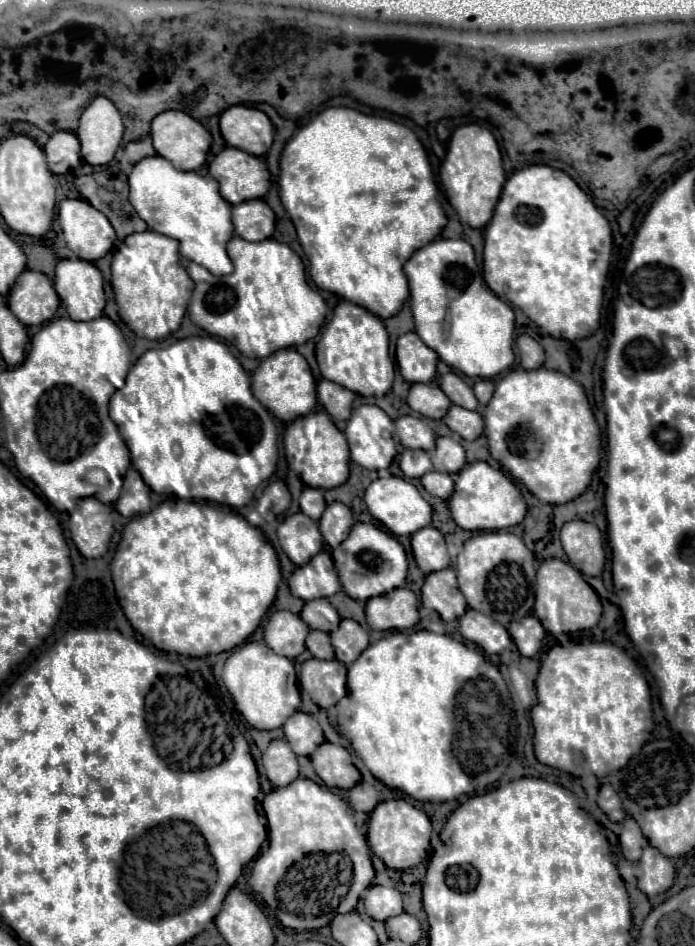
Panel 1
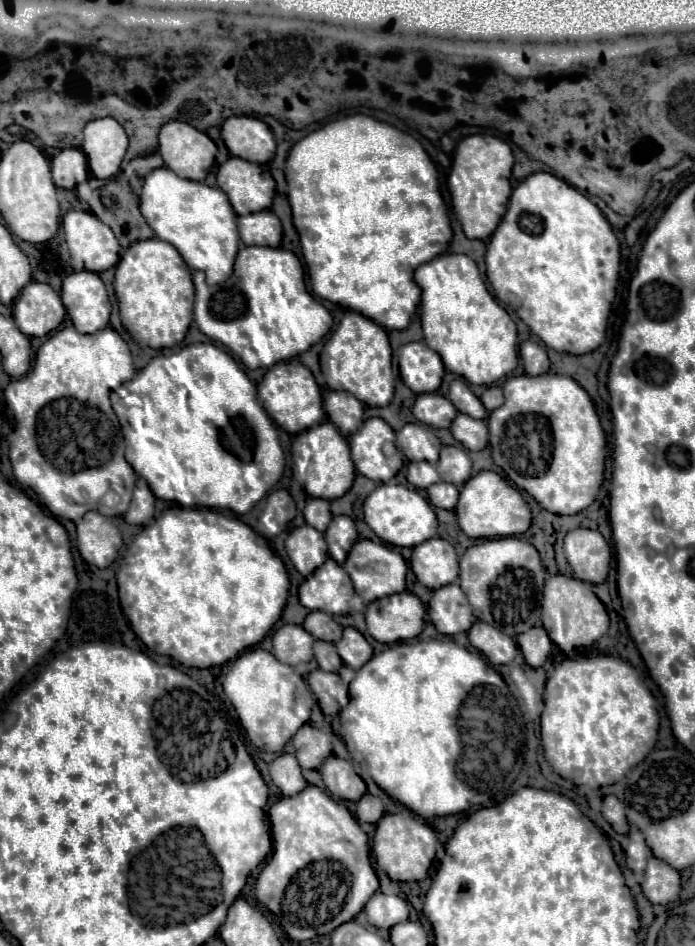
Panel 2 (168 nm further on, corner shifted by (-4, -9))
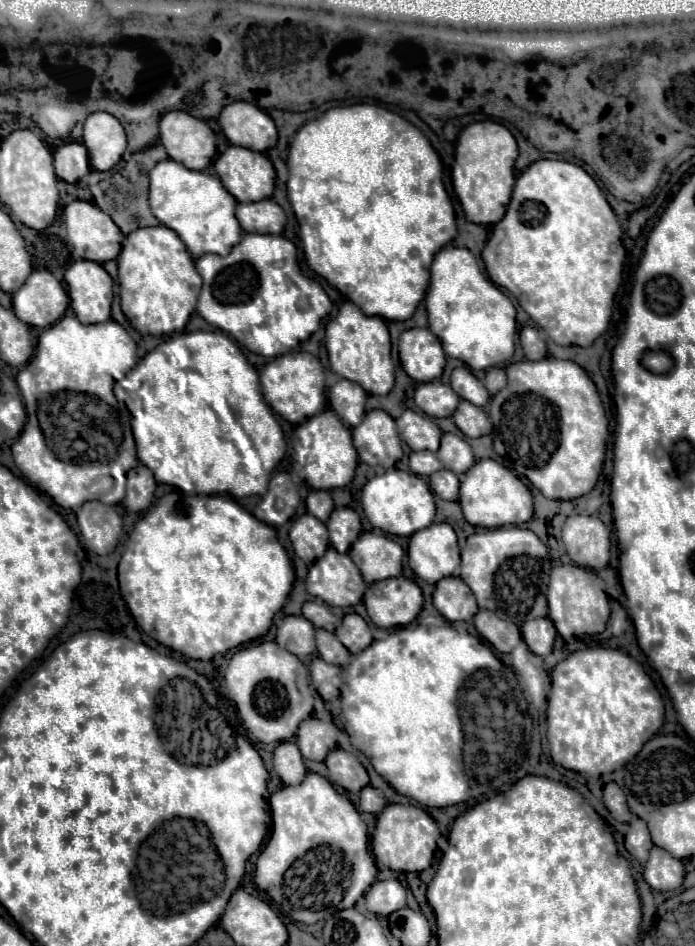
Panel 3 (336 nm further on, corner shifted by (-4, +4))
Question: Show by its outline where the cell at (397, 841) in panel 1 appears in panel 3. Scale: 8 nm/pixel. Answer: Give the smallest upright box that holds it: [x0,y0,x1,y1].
[371,803,439,871]

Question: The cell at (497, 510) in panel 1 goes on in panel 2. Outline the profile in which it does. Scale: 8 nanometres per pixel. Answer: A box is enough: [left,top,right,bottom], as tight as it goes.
[455,472,531,538]

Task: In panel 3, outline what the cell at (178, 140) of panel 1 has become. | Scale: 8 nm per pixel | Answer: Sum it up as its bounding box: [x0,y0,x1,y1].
[161,111,217,171]

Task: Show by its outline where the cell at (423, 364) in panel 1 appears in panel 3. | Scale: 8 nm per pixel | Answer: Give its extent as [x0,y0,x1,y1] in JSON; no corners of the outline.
[399,327,447,383]

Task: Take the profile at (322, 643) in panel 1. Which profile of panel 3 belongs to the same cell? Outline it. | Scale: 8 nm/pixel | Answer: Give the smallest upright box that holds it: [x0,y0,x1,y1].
[317,629,351,665]

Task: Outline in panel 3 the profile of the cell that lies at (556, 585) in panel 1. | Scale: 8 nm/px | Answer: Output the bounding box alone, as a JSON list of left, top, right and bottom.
[547,565,609,639]

